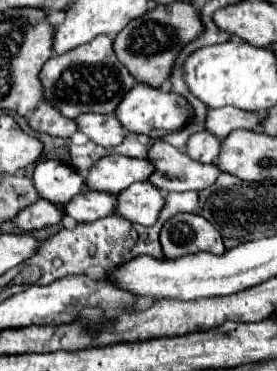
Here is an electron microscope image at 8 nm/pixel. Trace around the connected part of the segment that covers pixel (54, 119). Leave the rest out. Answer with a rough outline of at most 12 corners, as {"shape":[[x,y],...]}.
{"shape":[[41,103],[29,127],[53,137],[71,137],[77,127],[55,107]]}

